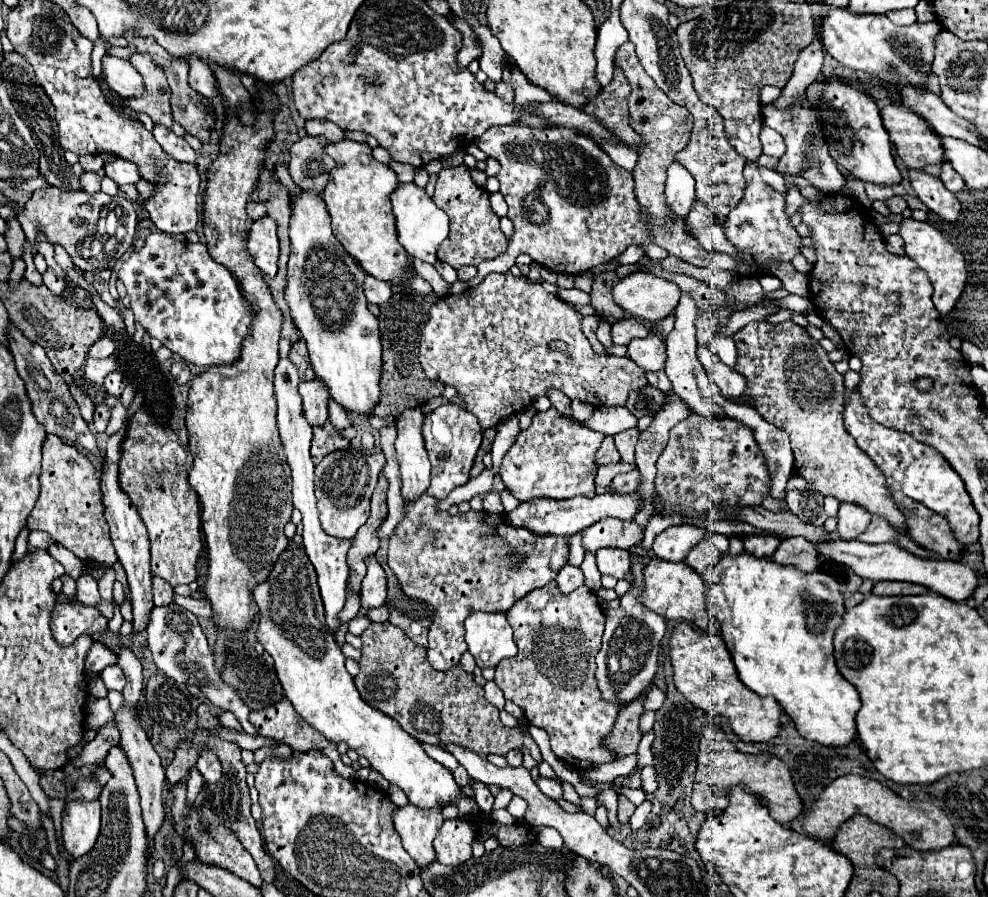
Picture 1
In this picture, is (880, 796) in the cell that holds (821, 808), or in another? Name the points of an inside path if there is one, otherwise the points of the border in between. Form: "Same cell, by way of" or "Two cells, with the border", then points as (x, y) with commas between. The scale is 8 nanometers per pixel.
Same cell, by way of (848, 798)

